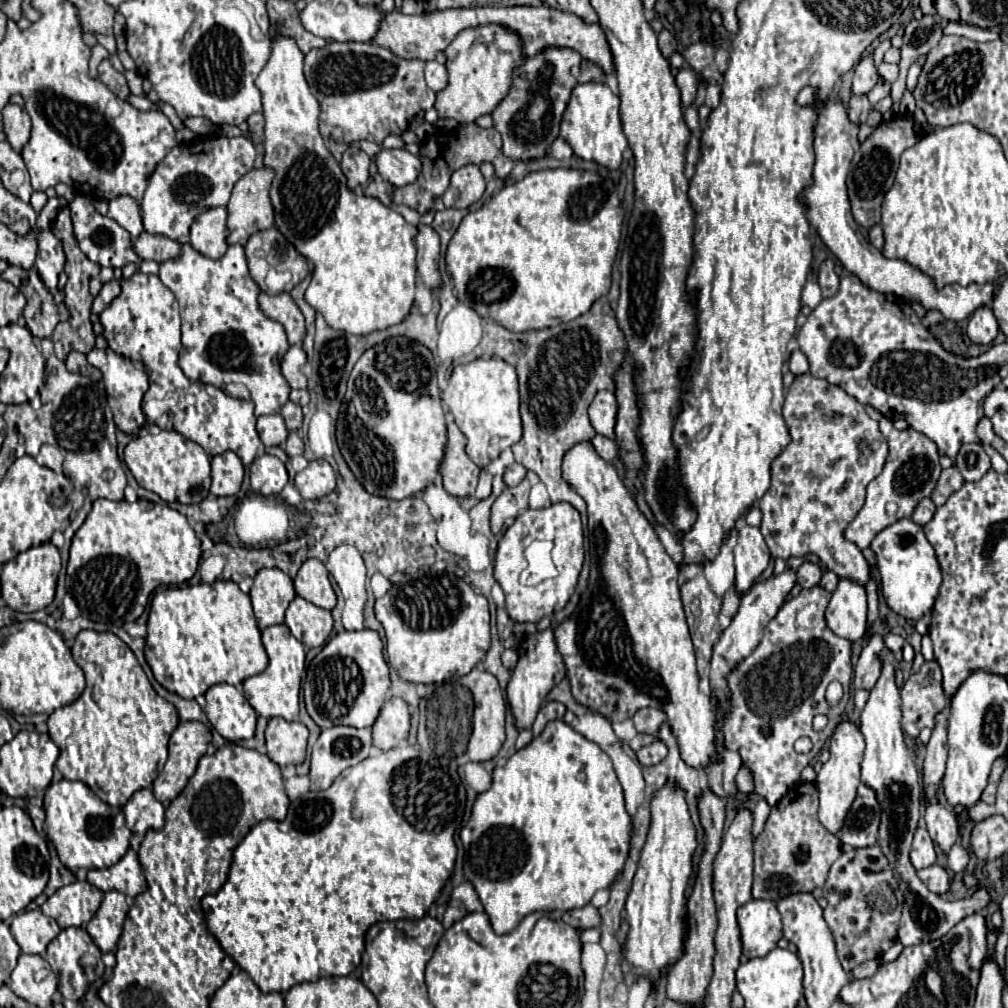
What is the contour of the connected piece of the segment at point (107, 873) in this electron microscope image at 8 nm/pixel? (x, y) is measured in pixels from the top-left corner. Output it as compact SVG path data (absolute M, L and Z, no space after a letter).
M129 850L115 866L103 870L89 870L87 880L103 892L117 890L129 898L135 898L137 894L147 890L147 882L137 860L137 852L133 850Z

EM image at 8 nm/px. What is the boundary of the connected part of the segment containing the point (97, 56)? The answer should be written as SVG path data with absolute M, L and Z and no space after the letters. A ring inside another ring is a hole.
M95 44L95 46L93 46L93 56L91 56L91 62L89 62L93 78L97 78L97 66L99 66L99 62L101 62L103 58L107 58L107 56L109 56L109 52L107 52L101 44Z

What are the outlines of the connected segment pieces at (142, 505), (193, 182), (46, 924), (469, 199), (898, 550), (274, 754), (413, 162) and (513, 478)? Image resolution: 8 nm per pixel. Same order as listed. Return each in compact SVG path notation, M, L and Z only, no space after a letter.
M99 498L97 502L93 502L93 508L91 508L89 516L85 518L83 526L81 526L81 528L75 532L75 536L73 536L71 552L69 552L69 564L67 564L67 592L75 598L79 610L81 610L81 616L89 618L91 622L99 622L99 624L105 624L105 626L111 626L111 628L123 628L123 624L135 622L135 620L145 612L147 600L149 600L151 592L155 590L155 586L159 586L159 584L179 586L179 584L191 580L193 574L197 572L199 560L201 560L201 542L199 542L199 538L195 536L193 528L189 526L187 518L185 518L183 514L179 514L177 510L171 510L169 506L163 506L163 504L153 504L153 502L149 502L149 500L137 500L137 502L129 504L129 502L125 502L125 500L113 502L113 500Z
M197 138L189 144L177 144L151 174L141 200L145 232L161 234L171 240L189 236L193 220L215 206L227 206L235 182L245 176L255 162L255 146L249 138Z
M29 910L13 916L11 932L25 954L43 956L47 944L61 932L61 928L41 910Z
M473 164L463 166L453 172L451 184L443 194L443 202L447 208L469 208L479 202L485 192L485 178L481 170Z
M901 518L873 538L871 550L875 552L877 570L881 576L881 594L885 598L885 604L895 614L913 622L921 620L925 614L931 614L935 600L939 596L939 586L943 584L943 576L933 546L927 542L923 528L917 526L911 518Z
M271 718L265 730L267 756L277 766L297 766L307 754L309 730L301 722L287 722L283 718Z
M381 148L375 156L373 162L377 164L377 170L383 180L387 180L393 186L407 186L409 182L415 182L421 162L417 156L407 152L405 148L395 150L395 148Z
M511 464L509 468L505 468L505 484L507 486L517 486L523 478L525 478L525 474L527 474L527 470L521 466L521 464Z

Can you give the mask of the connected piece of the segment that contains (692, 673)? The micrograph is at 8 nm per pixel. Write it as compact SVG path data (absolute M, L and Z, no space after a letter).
M581 442L577 446L573 446L565 458L563 458L563 478L583 496L583 500L587 502L587 514L589 514L589 542L591 542L591 572L589 572L589 582L587 582L587 588L585 592L581 594L581 600L577 604L577 608L573 610L573 614L563 620L561 624L557 624L553 628L555 632L555 642L557 642L557 648L563 656L563 662L567 666L567 678L569 678L569 684L571 684L571 692L573 692L573 698L603 714L609 722L623 722L625 718L631 718L637 710L645 708L645 706L653 706L653 708L659 708L667 714L667 720L665 724L671 728L673 736L677 738L677 746L679 746L679 752L681 752L681 758L685 760L687 766L691 768L697 768L705 774L707 778L707 784L711 788L711 792L715 792L717 796L721 798L733 798L735 790L737 790L737 784L735 784L735 776L741 768L741 756L729 748L723 746L723 750L719 750L719 742L717 742L717 718L715 718L715 710L713 710L713 704L711 704L711 698L707 694L703 694L699 690L699 674L695 670L695 652L693 652L693 644L691 644L691 638L689 638L689 630L687 630L687 622L685 622L685 614L683 614L683 604L681 604L681 596L679 596L679 584L677 584L677 564L671 560L671 556L667 554L665 546L661 544L657 532L653 530L653 526L649 524L649 520L643 516L643 512L639 510L637 502L633 500L633 496L627 492L625 484L619 480L617 472L615 472L615 466L601 460L597 456L597 452L593 450L593 444L591 442Z

